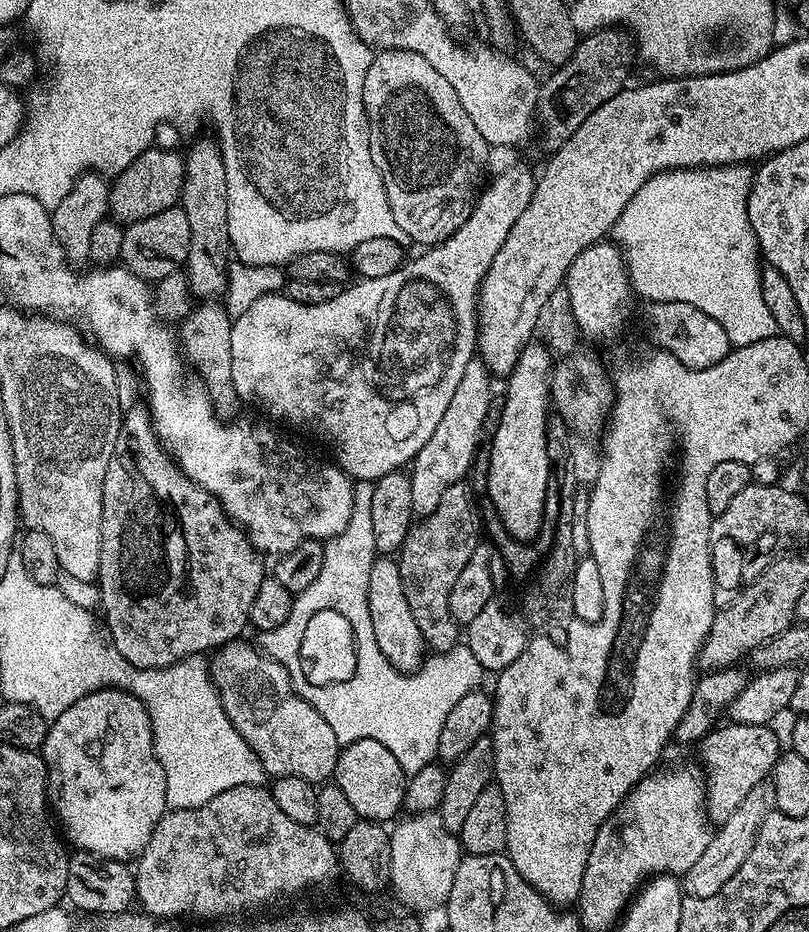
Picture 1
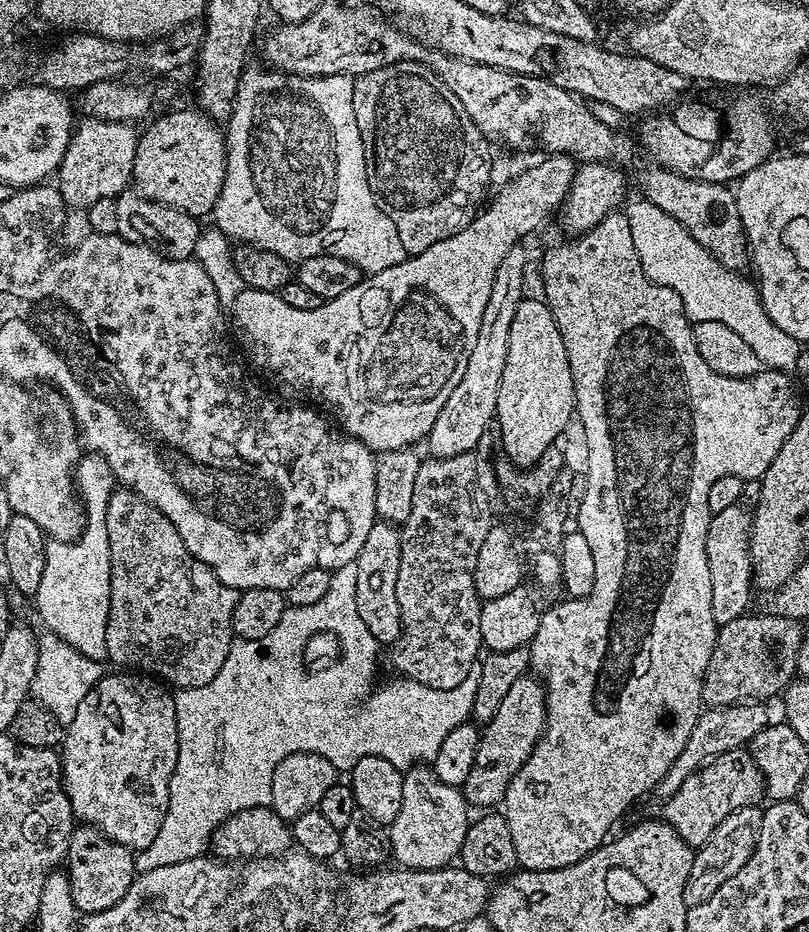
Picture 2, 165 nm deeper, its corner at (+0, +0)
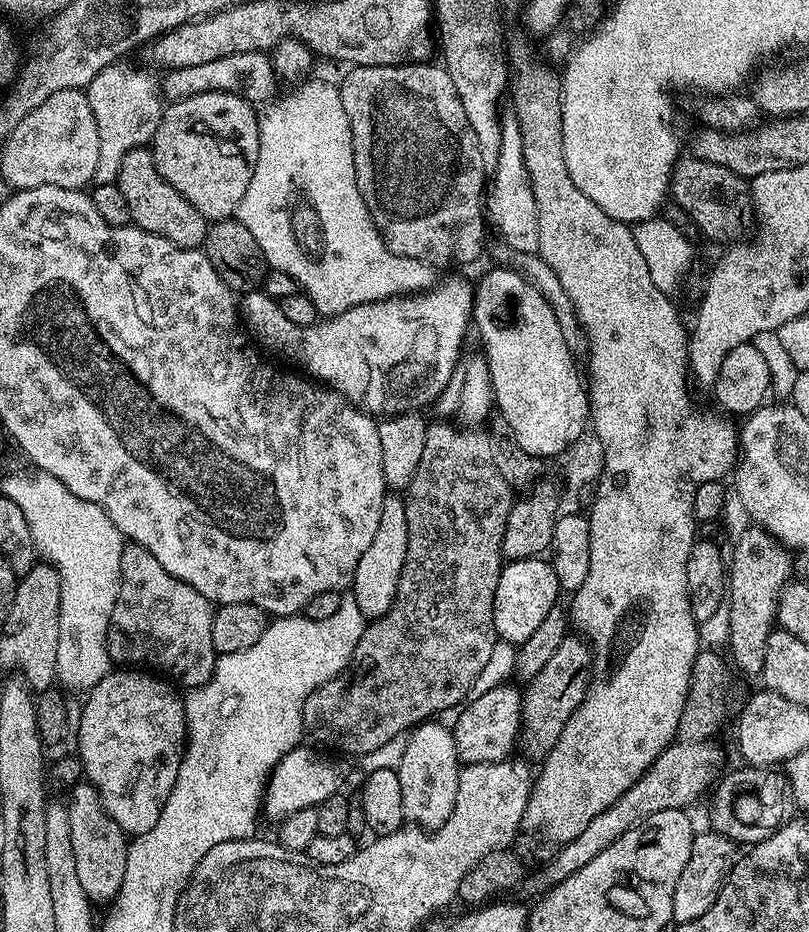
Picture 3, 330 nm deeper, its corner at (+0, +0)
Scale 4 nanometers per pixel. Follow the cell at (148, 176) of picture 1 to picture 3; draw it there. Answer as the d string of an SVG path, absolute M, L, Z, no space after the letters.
M224 92L196 94L169 103L150 141L152 161L160 177L209 222L235 217L246 186L250 186L259 149L257 109L239 94Z

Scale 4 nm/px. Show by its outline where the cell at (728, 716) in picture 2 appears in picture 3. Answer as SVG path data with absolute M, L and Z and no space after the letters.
M711 739L688 743L673 742L652 763L650 770L646 770L646 774L642 774L642 778L638 778L638 782L634 782L634 786L630 786L630 790L626 790L626 794L622 794L618 802L614 802L614 806L602 810L602 814L597 814L586 826L586 830L578 834L578 838L566 842L562 850L558 850L549 860L536 866L533 872L531 869L520 881L518 892L524 896L532 896L531 898L542 897L551 888L558 886L558 882L566 882L570 874L578 874L582 866L594 862L594 858L598 858L598 854L602 854L606 846L614 846L614 842L618 842L622 834L634 830L646 818L650 818L650 814L675 808L687 809L688 804L694 803L704 791L707 793L717 783L722 772L720 763L723 760L724 756L720 753L719 746Z

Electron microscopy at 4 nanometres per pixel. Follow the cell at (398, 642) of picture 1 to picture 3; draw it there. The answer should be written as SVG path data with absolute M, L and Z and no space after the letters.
M389 503L382 510L382 518L370 546L366 546L366 554L358 558L358 566L354 570L354 578L350 585L350 595L358 602L358 610L362 610L365 621L371 622L384 616L396 597L396 587L402 574L402 566L406 562L406 514L403 503Z

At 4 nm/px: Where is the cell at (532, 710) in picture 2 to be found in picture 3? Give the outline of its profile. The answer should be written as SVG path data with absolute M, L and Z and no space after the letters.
M565 636L562 646L554 650L550 662L546 662L546 666L542 666L542 670L533 680L527 681L523 689L518 748L529 756L529 761L543 762L550 750L554 750L554 742L558 742L570 714L574 714L588 692L588 683L592 680L592 652L583 639L580 641L574 636Z

